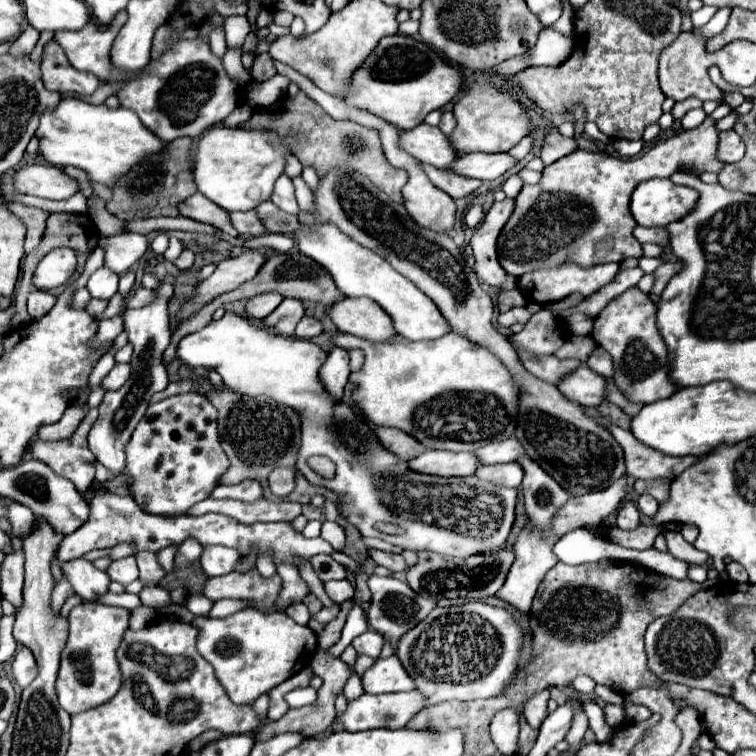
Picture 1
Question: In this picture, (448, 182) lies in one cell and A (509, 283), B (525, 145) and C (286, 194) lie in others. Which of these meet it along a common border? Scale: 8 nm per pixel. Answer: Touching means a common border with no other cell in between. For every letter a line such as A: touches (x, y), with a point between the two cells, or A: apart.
A: apart
B: apart
C: apart

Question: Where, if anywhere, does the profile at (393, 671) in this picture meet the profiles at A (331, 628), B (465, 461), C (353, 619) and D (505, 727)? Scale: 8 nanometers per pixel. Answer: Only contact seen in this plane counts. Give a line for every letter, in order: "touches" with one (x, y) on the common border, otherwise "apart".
A: apart
B: apart
C: apart
D: apart

